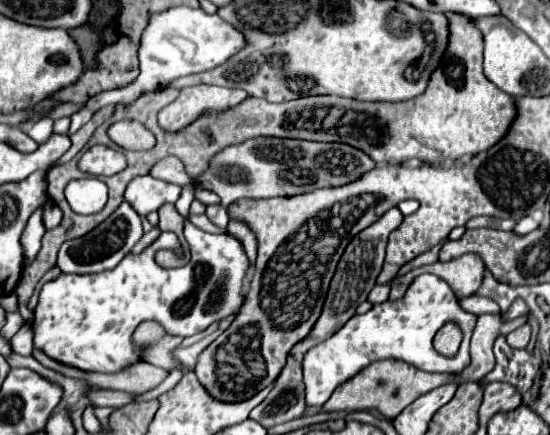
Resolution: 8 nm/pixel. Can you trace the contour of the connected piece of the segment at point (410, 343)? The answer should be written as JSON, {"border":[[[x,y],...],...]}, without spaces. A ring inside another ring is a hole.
{"border":[[[420,274],[400,300],[386,300],[382,304],[374,304],[366,314],[352,316],[334,336],[306,352],[306,402],[310,406],[322,406],[336,386],[356,376],[368,364],[386,358],[404,360],[426,372],[460,372],[470,364],[470,338],[476,320],[476,315],[463,311],[458,298],[442,278],[436,274]],[[450,320],[456,322],[463,333],[460,350],[454,358],[438,354],[433,346],[435,333]],[[464,325],[469,326],[464,328]]]}

